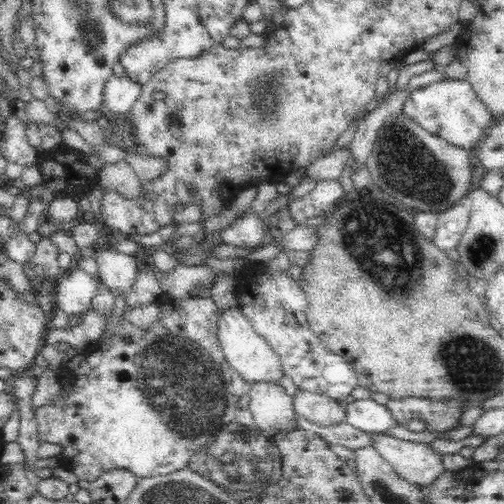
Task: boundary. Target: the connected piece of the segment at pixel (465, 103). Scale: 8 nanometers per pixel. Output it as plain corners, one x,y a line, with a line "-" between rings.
446,78
417,88
409,94
402,109
428,132
468,151
476,146
476,142
484,136
484,132
493,124
494,119
485,104
472,91
472,87
460,79

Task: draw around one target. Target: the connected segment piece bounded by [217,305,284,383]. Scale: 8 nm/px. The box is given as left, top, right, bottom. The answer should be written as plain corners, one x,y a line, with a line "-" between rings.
240,305
232,306
230,310
218,312
217,330
219,342
230,368
240,373
240,376
248,382
260,382
260,380
275,380
279,383
284,375
278,355
272,350
250,325
246,315
242,313

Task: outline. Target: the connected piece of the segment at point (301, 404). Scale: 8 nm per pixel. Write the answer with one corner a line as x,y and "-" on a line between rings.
301,387
298,389
293,398
296,415
303,416
306,420
318,425
338,424
345,420
343,402
316,392
302,390

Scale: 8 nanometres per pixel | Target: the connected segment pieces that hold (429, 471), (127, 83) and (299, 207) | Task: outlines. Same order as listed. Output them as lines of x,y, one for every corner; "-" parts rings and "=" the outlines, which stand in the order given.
366,432
372,447
392,465
396,475
410,484
422,485
434,482
442,472
440,455
424,443
405,441
390,436
387,432
=
112,74
102,88
103,105
112,112
129,114
132,105
140,96
141,86
130,77
116,76
=
320,180
310,193
289,202
289,211
300,225
306,219
330,213
344,197
338,180

